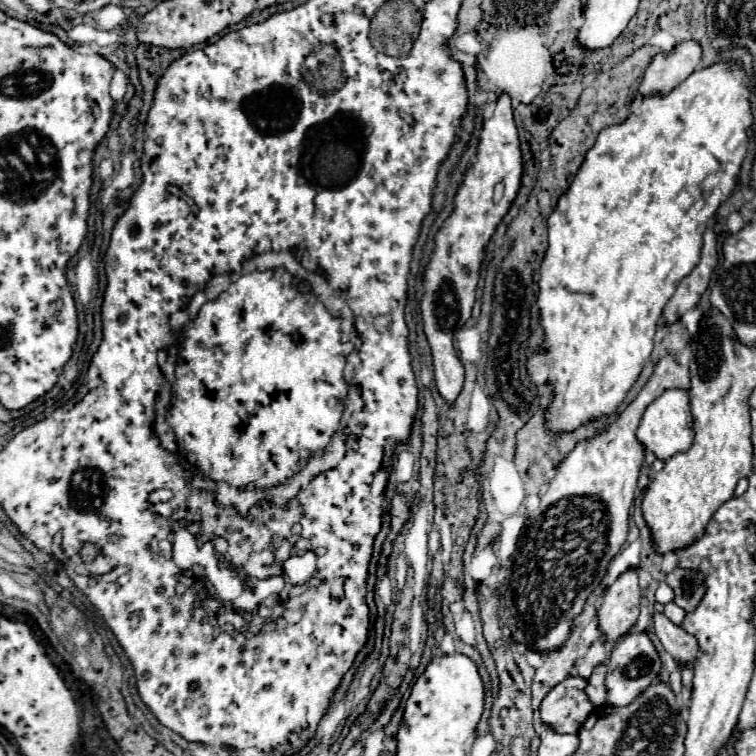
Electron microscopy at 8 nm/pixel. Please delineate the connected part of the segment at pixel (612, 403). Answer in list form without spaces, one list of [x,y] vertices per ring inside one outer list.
[[[725,61],[725,63],[713,63],[703,69],[695,69],[679,87],[669,91],[667,95],[653,93],[645,97],[637,111],[633,111],[623,123],[607,127],[599,133],[595,145],[587,151],[583,165],[579,167],[571,187],[567,193],[559,199],[559,205],[555,213],[549,217],[549,249],[545,253],[545,261],[541,265],[541,281],[539,281],[539,313],[543,319],[545,329],[545,343],[543,349],[537,349],[529,355],[529,377],[533,383],[547,383],[551,381],[555,385],[555,397],[553,405],[547,411],[547,427],[555,433],[573,431],[579,425],[589,423],[595,417],[611,415],[621,401],[625,399],[627,391],[637,381],[645,361],[649,359],[653,351],[653,337],[657,331],[657,321],[663,315],[663,309],[671,295],[675,293],[679,281],[693,271],[693,265],[697,265],[697,257],[703,247],[703,233],[707,229],[709,219],[715,217],[719,205],[727,201],[737,185],[741,163],[747,155],[747,131],[753,125],[753,113],[751,113],[751,101],[749,101],[749,77],[743,71],[743,65],[737,61]]]

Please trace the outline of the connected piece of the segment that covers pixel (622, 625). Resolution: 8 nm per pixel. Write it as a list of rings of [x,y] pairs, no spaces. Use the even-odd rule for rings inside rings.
[[[635,567],[621,573],[619,579],[605,589],[597,615],[609,645],[635,625],[641,609],[641,595],[639,573]]]

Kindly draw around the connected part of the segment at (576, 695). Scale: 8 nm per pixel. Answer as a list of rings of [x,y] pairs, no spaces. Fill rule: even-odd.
[[[567,677],[555,685],[541,703],[541,719],[559,733],[577,733],[593,711],[585,687],[587,679],[583,677]]]

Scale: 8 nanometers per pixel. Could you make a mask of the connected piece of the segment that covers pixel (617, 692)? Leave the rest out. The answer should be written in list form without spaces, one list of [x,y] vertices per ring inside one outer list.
[[[627,633],[615,643],[609,663],[607,663],[607,703],[609,705],[629,705],[641,691],[645,691],[657,677],[661,669],[659,653],[647,633]]]

